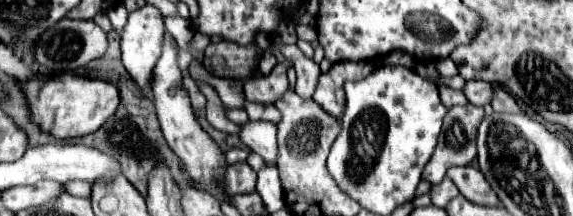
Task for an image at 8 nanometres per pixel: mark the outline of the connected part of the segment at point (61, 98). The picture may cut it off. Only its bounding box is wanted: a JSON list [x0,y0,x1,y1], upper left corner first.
[23,73,121,139]

